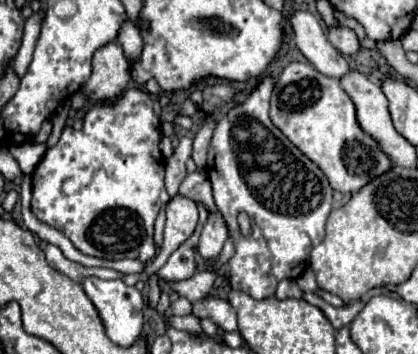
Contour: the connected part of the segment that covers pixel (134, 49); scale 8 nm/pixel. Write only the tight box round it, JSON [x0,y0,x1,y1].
[118,20,144,64]

